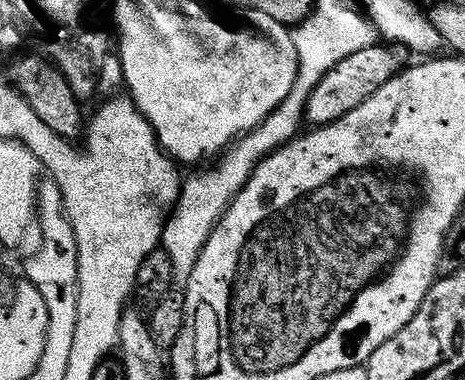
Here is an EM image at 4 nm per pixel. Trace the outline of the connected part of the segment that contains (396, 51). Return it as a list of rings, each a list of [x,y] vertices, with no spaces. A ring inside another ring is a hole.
[[[376,44],[359,48],[357,52],[344,56],[314,85],[311,94],[307,96],[304,121],[314,127],[339,120],[344,114],[351,112],[351,108],[363,104],[363,100],[367,100],[371,92],[383,88],[387,80],[400,74],[407,62],[405,56],[406,51],[397,44]]]

